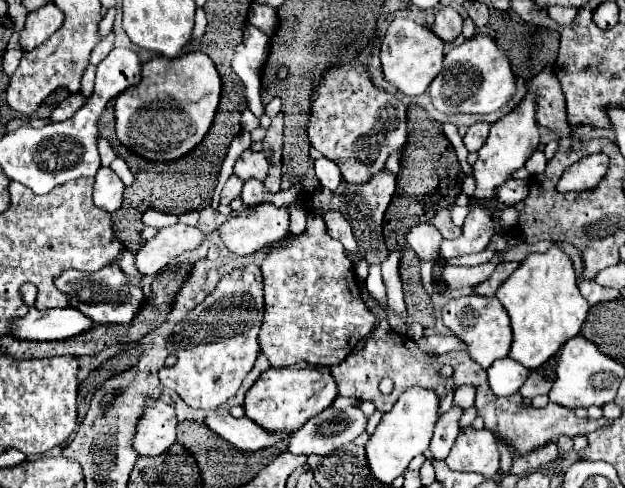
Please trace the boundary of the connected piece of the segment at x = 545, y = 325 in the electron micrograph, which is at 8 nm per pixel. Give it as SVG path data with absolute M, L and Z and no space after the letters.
M551 245L545 253L527 255L511 277L499 285L495 297L503 303L511 317L513 343L509 357L527 369L541 367L571 337L579 335L589 311L589 303L579 293L573 263L559 245Z

